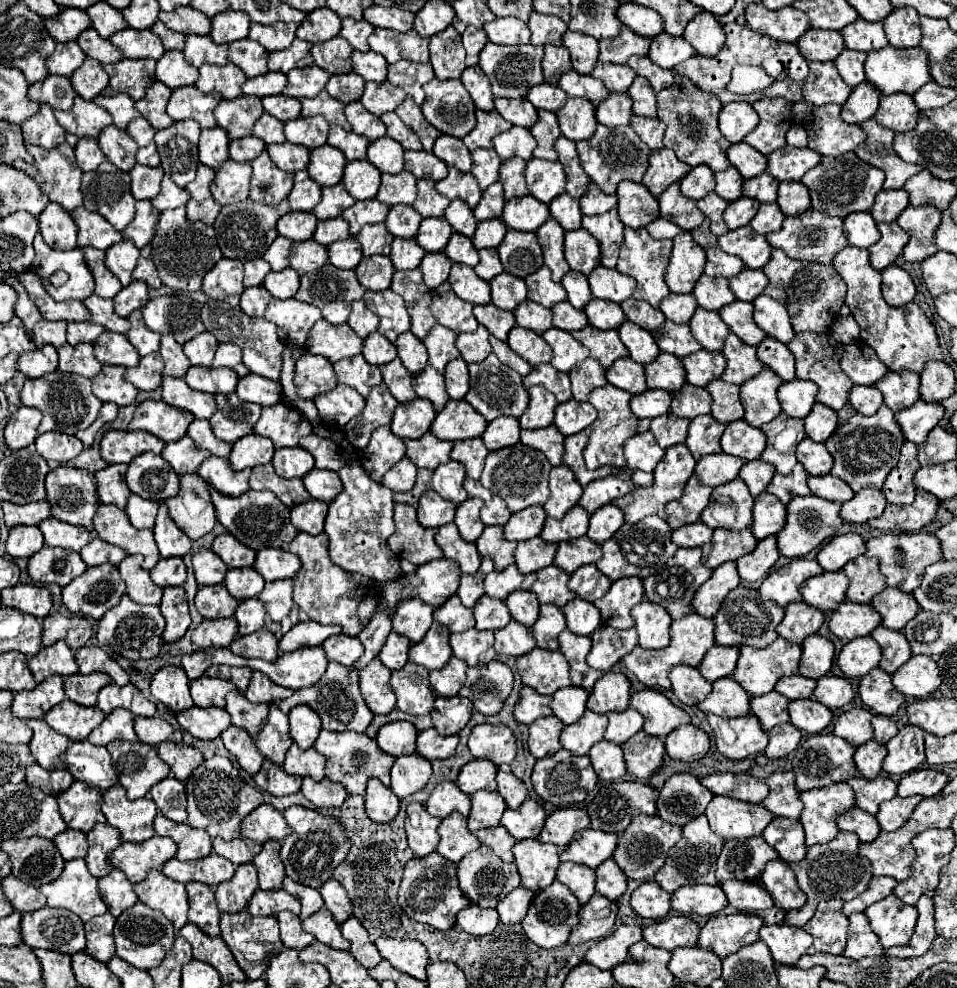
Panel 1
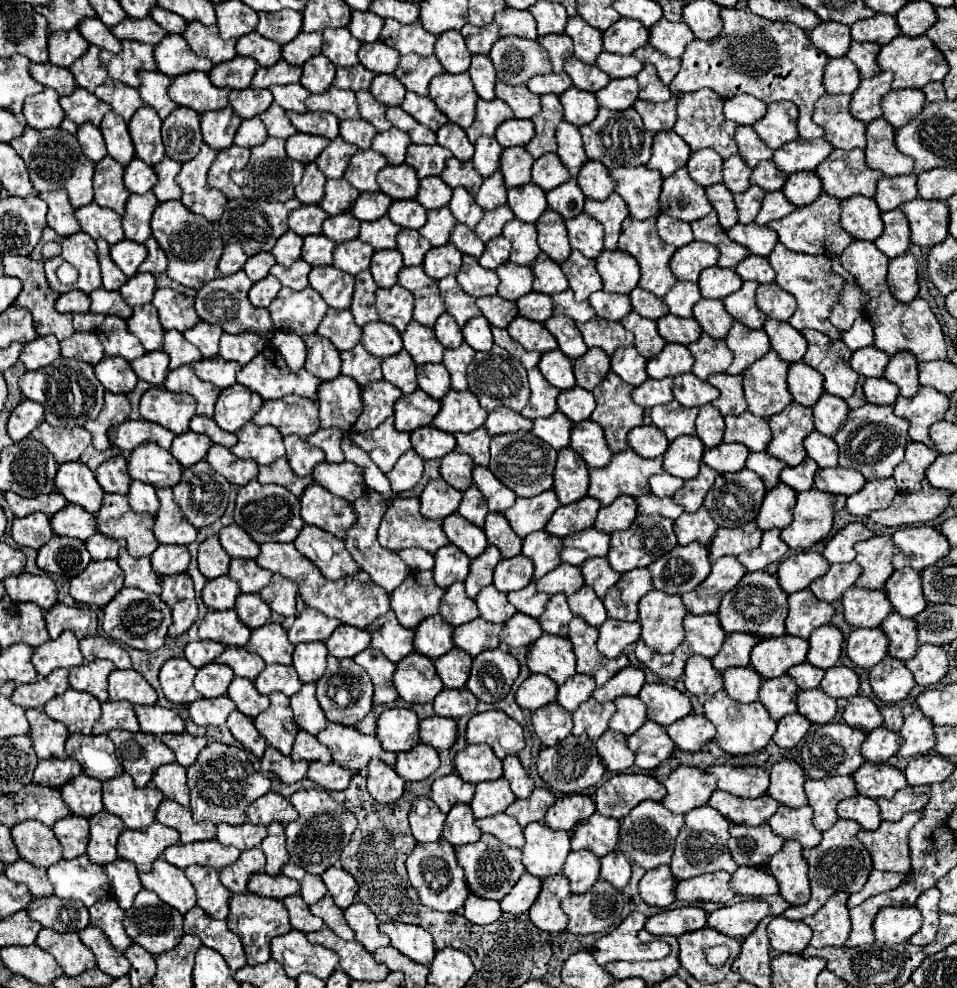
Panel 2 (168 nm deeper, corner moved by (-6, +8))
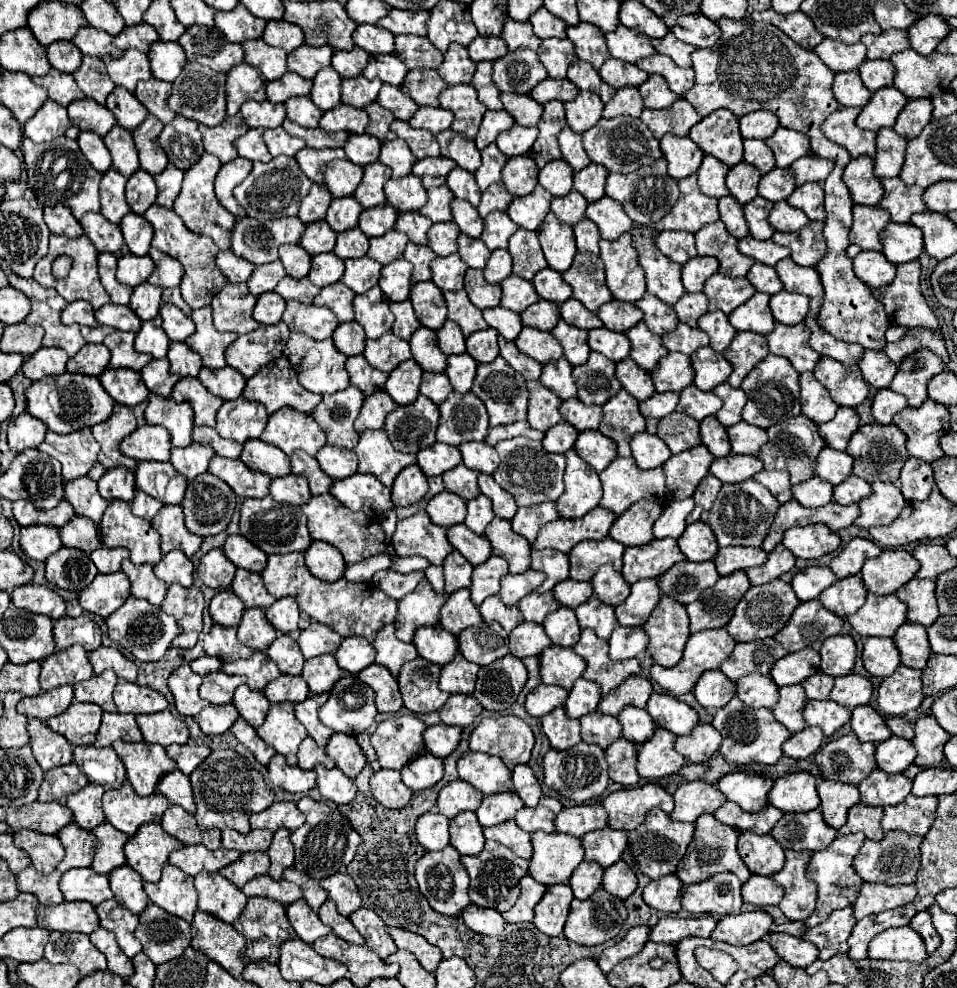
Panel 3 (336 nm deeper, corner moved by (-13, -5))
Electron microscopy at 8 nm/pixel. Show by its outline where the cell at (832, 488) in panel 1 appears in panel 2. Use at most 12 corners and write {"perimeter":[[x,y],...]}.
{"perimeter":[[818,469],[814,487],[834,495],[852,495],[866,479],[856,469]]}

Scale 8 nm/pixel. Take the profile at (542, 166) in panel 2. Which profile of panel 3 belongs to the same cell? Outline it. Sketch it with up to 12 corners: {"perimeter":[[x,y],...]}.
{"perimeter":[[565,160],[549,162],[539,184],[553,196],[573,188],[573,168]]}

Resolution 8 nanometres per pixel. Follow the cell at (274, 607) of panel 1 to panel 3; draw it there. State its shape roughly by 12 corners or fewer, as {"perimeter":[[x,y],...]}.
{"perimeter":[[281,598],[267,620],[283,634],[299,628],[293,598]]}

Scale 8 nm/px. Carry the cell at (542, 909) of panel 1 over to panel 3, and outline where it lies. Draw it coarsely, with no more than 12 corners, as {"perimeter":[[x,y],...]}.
{"perimeter":[[549,886],[535,906],[535,928],[561,936],[573,890]]}

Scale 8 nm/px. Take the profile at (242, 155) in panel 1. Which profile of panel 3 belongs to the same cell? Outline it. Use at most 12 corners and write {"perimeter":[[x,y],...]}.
{"perimeter":[[251,128],[235,140],[241,158],[269,162],[261,134]]}

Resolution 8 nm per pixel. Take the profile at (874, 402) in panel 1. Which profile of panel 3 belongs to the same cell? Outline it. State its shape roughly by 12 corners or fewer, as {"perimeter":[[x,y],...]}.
{"perimeter":[[879,390],[873,398],[873,418],[891,424],[907,408],[903,394]]}

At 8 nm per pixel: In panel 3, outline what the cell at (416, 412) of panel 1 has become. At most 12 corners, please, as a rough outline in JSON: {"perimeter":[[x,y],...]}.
{"perimeter":[[423,394],[383,430],[403,454],[435,444],[439,408]]}

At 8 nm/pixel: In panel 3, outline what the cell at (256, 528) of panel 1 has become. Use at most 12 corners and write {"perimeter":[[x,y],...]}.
{"perimeter":[[247,498],[241,534],[265,554],[311,544],[301,506]]}

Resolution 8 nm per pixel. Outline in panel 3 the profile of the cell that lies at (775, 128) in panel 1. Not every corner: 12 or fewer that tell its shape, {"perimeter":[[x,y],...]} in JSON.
{"perimeter":[[779,126],[765,144],[777,168],[809,154],[805,134]]}

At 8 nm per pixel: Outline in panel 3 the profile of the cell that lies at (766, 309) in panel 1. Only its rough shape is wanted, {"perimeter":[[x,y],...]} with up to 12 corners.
{"perimeter":[[781,290],[771,296],[777,322],[799,324],[809,312],[809,298]]}

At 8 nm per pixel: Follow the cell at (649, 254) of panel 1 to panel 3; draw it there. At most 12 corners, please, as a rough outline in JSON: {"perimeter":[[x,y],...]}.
{"perimeter":[[633,228],[647,292],[673,306],[685,294],[681,266],[657,252],[657,232]]}

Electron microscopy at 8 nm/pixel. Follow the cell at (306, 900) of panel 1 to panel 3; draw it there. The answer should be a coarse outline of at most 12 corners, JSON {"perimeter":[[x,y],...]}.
{"perimeter":[[287,868],[283,878],[303,888],[313,910],[327,900],[327,892],[307,874]]}

